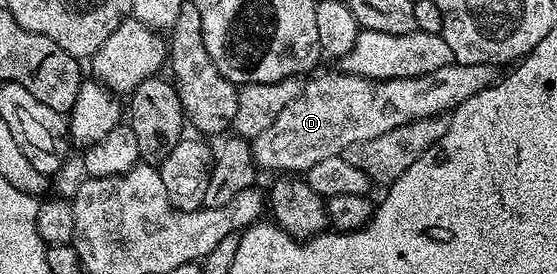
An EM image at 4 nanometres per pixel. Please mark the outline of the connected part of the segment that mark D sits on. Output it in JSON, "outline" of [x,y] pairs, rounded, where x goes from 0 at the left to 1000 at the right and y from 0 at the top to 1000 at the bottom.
{"outline":[[[811,234],[747,285],[567,266],[557,288],[560,299],[546,310],[533,365],[521,372],[512,409],[469,496],[456,504],[460,609],[501,620],[494,628],[548,628],[576,584],[610,573],[634,526],[691,496],[691,482],[747,445],[750,431],[801,420],[890,296],[889,255],[882,234]]]}

